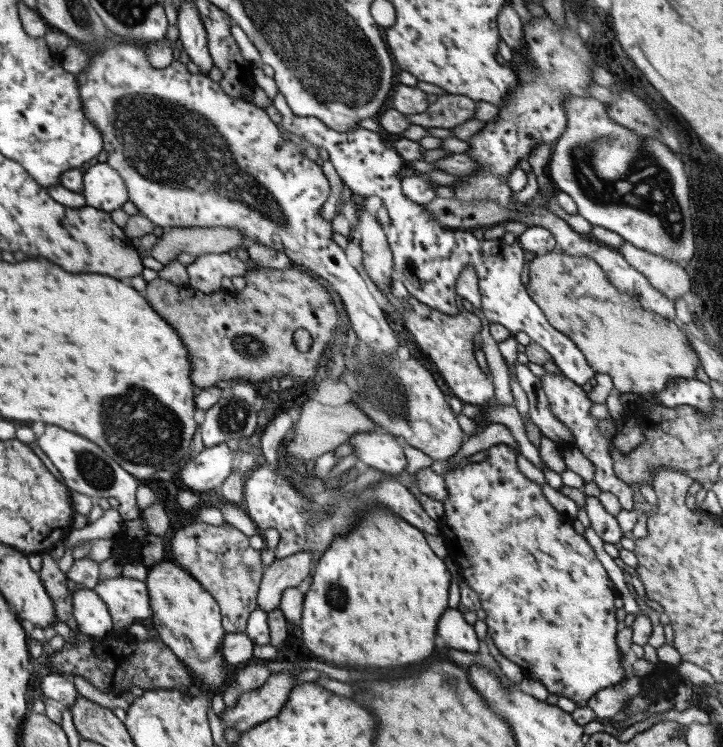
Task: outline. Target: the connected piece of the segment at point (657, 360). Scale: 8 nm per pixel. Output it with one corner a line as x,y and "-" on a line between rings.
547,252
543,256
535,256
529,262
527,296
541,310
541,314
545,314
545,320
577,346
577,350
585,356
595,374
609,374
613,378
613,384
619,394
631,392
641,396
649,392
657,396
659,392
671,388
679,380
697,380
695,370
701,368
701,362
687,334
683,334
673,324
673,320
643,310
635,294
625,294
625,290
613,286
605,270
585,254
569,256

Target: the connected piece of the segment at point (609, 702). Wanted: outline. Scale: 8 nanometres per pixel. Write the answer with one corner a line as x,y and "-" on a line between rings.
629,674
629,678
623,680
615,690
599,690
595,696
591,696
587,702
587,708
591,710
593,718
599,718
599,720
613,718
621,710
625,698
643,696
641,684
643,684
641,678
637,678
635,674

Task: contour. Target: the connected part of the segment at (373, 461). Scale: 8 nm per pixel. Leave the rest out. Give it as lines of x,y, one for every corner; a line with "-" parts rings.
371,432
351,436
349,444
355,448
353,454
359,456
361,468
375,468
393,478
399,478
405,486
417,486
417,474
405,474
405,456
397,442
385,432

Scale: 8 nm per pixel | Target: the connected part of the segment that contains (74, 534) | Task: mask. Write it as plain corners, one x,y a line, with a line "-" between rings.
103,510
103,514
87,524
85,528
81,530
69,530
69,538
65,542
65,546
69,544
75,544
79,540
111,540
113,536
117,536
121,532
121,524
123,524
123,518
117,514
117,510

